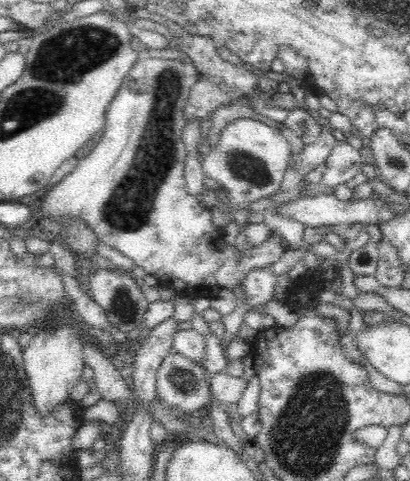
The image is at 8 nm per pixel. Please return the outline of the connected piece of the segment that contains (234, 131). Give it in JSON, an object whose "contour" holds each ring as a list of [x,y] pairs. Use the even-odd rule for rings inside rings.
{"contour":[[[232,118],[231,122],[222,128],[222,131],[220,132],[220,135],[217,135],[217,142],[216,146],[212,147],[208,141],[207,136],[207,142],[208,142],[208,152],[206,152],[206,156],[202,158],[200,163],[202,164],[202,169],[204,173],[204,177],[208,177],[214,181],[217,185],[220,185],[221,189],[225,192],[225,195],[228,197],[228,200],[230,203],[232,203],[233,208],[235,210],[249,210],[250,204],[253,202],[256,202],[256,200],[260,200],[260,198],[264,198],[265,196],[274,195],[277,191],[280,191],[281,189],[281,183],[284,180],[285,172],[287,171],[287,164],[291,156],[291,147],[289,146],[289,143],[286,141],[286,138],[280,134],[280,132],[275,128],[266,125],[263,122],[260,122],[258,120],[251,120],[248,118]]]}

